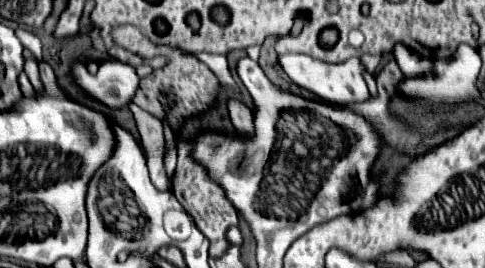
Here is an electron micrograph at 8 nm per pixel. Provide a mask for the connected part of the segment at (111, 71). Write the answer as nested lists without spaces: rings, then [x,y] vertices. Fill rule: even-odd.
[[[105,61],[99,65],[97,75],[91,75],[85,65],[73,65],[75,81],[97,101],[105,103],[111,109],[123,107],[135,95],[139,77],[135,69],[121,61]]]

